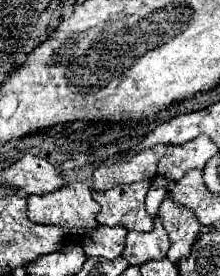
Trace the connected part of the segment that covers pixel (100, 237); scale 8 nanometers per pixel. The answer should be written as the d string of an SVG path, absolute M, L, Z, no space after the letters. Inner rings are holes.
M97 226L95 230L83 234L81 248L85 256L101 256L113 260L121 254L125 246L127 228L123 226Z

